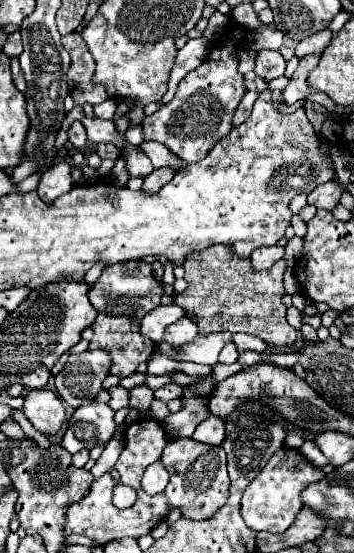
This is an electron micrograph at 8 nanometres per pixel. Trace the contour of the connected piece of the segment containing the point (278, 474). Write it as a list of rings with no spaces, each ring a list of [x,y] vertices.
[[[279,449],[265,469],[249,483],[241,499],[241,515],[247,527],[255,531],[269,531],[269,533],[283,533],[289,529],[301,509],[299,493],[313,481],[323,479],[319,467],[313,467],[301,453],[297,451],[283,451]]]

